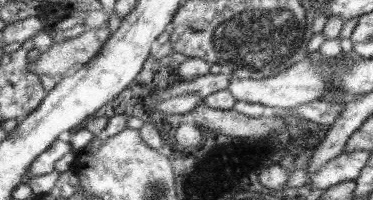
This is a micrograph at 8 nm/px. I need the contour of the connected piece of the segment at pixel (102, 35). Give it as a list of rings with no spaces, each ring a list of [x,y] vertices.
[[[108,25],[103,28],[87,26],[81,35],[53,42],[46,52],[39,53],[37,61],[29,62],[29,70],[38,77],[45,74],[58,80],[75,64],[87,64],[101,51],[110,36]]]

